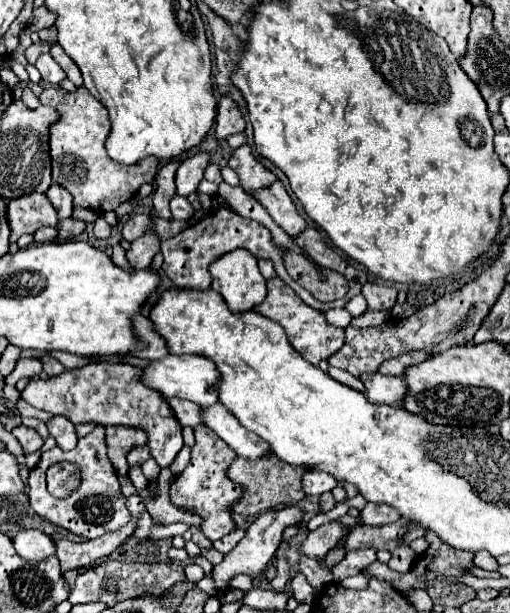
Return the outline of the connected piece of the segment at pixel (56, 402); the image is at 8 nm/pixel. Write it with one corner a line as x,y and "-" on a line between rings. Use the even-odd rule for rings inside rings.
88,364
84,368
66,370
50,380
32,380
22,390
22,398
30,406
50,412
52,416
66,416
72,424
94,422
102,426
142,428
148,432
148,446
152,458
158,462
160,468
166,468
184,446
182,426
174,418
164,396
156,390
146,388
140,382
140,374
142,370
130,364

